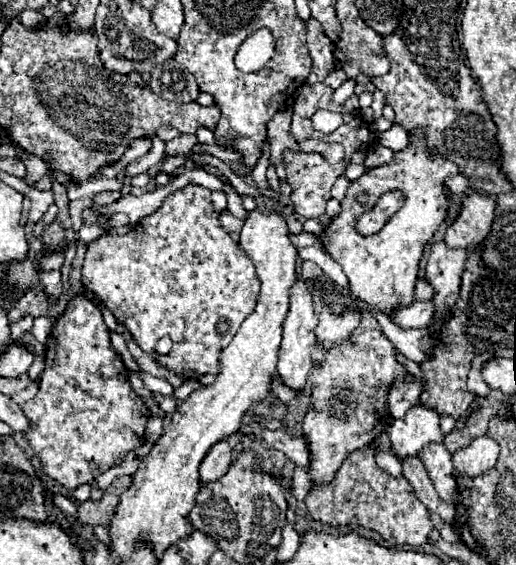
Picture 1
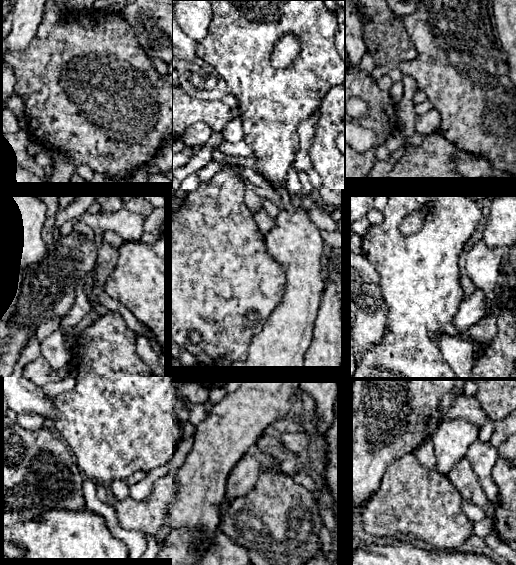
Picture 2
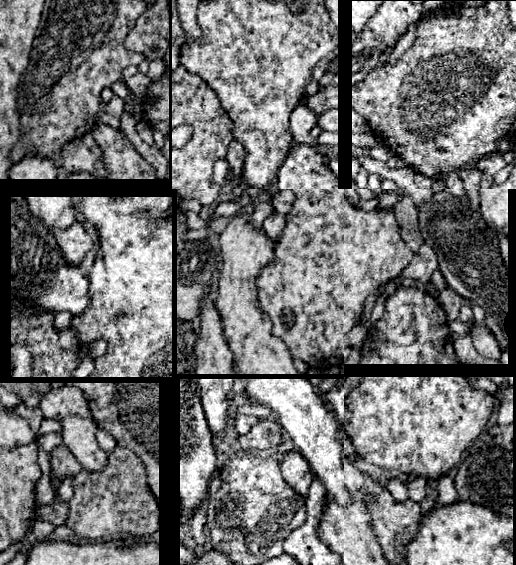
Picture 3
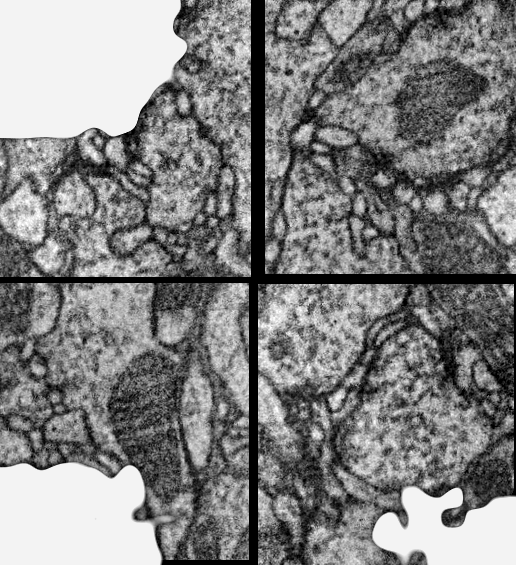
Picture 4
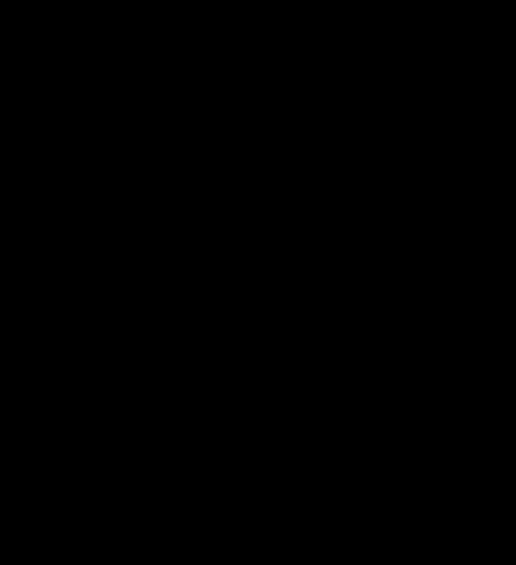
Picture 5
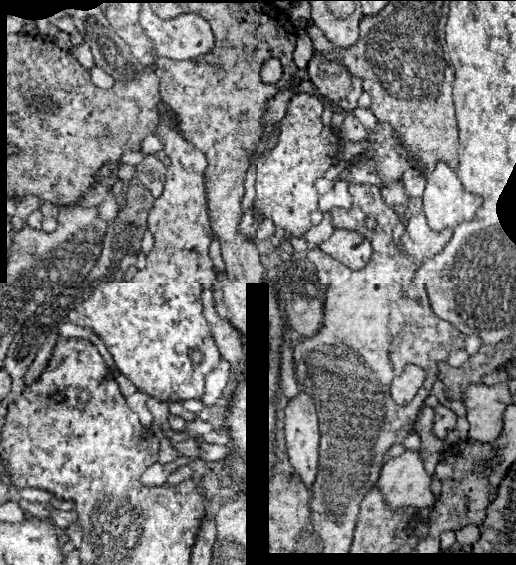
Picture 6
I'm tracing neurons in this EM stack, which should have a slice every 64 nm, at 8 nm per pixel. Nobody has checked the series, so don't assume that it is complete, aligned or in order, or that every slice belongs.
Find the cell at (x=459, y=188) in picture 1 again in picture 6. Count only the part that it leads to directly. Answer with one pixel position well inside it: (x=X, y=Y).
(x=394, y=194)

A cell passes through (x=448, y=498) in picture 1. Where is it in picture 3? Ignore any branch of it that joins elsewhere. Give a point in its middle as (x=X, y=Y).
(x=48, y=443)

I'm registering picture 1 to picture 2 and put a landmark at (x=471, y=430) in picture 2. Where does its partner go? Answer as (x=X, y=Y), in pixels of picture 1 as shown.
(x=426, y=430)

